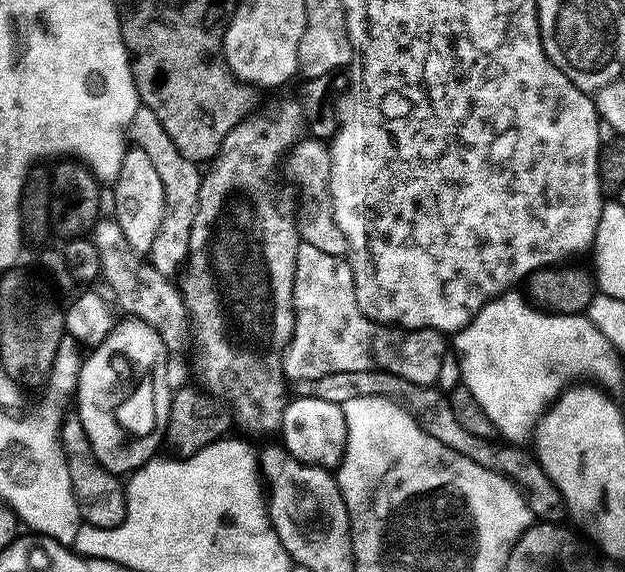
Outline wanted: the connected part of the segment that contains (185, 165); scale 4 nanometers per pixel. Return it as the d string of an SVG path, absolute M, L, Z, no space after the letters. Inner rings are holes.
M140 106L137 107L130 125L130 136L146 154L150 154L150 162L154 162L154 170L158 170L158 178L162 178L164 187L164 221L160 227L160 235L154 238L150 262L163 276L172 278L181 271L182 265L187 261L192 240L192 223L196 220L200 202L200 182L202 172L193 161L188 160L170 142L170 134L162 130L162 122L154 114L154 110Z

